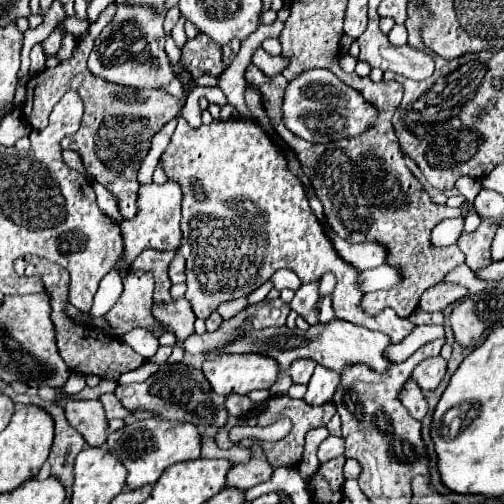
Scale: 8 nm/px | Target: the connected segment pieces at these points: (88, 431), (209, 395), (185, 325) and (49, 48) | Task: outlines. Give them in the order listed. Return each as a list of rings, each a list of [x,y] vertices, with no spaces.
[[[69,401],[65,403],[65,417],[71,427],[75,427],[87,445],[101,447],[107,439],[107,419],[101,401]]]
[[[163,365],[159,373],[149,377],[143,383],[131,383],[131,385],[117,385],[115,397],[121,401],[125,409],[139,409],[139,411],[153,411],[161,419],[179,421],[179,423],[193,423],[193,425],[215,425],[221,429],[227,423],[227,409],[225,409],[225,397],[217,395],[205,375],[201,375],[201,369],[189,367],[189,365]]]
[[[185,297],[173,299],[169,303],[155,303],[153,317],[159,323],[167,325],[179,341],[185,341],[189,335],[193,335],[195,315],[193,315],[193,309]]]
[[[51,33],[43,43],[41,43],[41,47],[43,47],[43,53],[45,53],[45,57],[51,57],[51,55],[55,55],[57,51],[59,51],[59,47],[61,47],[61,33]]]

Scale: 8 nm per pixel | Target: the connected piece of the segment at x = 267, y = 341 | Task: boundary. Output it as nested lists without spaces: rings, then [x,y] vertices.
[[[335,319],[327,325],[317,323],[317,325],[309,327],[307,331],[301,331],[301,329],[291,331],[287,327],[269,327],[269,329],[261,329],[261,331],[249,331],[243,337],[219,347],[217,351],[219,353],[259,353],[259,355],[267,355],[267,357],[275,359],[279,365],[279,375],[269,391],[273,397],[279,397],[279,395],[285,395],[287,389],[293,385],[287,369],[295,359],[313,359],[317,365],[323,365],[333,371],[341,371],[341,367],[347,367],[349,363],[365,363],[365,365],[373,367],[375,371],[385,371],[387,367],[391,367],[391,363],[383,357],[385,347],[389,347],[387,335]]]

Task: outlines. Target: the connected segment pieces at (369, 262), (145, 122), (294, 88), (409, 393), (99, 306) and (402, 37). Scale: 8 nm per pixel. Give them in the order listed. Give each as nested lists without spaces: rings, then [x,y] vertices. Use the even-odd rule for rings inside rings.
[[[329,229],[327,235],[333,241],[333,247],[339,253],[339,257],[345,263],[353,265],[355,269],[359,269],[359,271],[371,269],[371,267],[379,267],[387,259],[383,247],[377,247],[377,243],[365,243],[365,245],[363,243],[359,243],[359,245],[345,243],[345,239],[337,239],[337,235],[333,235],[331,229]]]
[[[107,7],[99,21],[89,27],[89,35],[81,41],[77,41],[73,59],[59,63],[55,69],[43,69],[27,83],[27,97],[23,105],[23,115],[31,123],[33,129],[45,129],[47,117],[51,115],[53,107],[59,103],[59,97],[63,97],[69,89],[75,89],[81,99],[85,101],[85,115],[81,121],[81,129],[63,139],[63,149],[73,149],[81,155],[83,165],[87,173],[105,185],[113,195],[119,199],[119,207],[125,219],[133,219],[137,213],[137,171],[151,147],[151,139],[157,131],[161,131],[163,125],[167,125],[171,119],[181,115],[181,109],[185,103],[175,99],[173,95],[165,91],[153,91],[153,89],[133,89],[125,85],[115,85],[105,79],[99,79],[91,75],[87,69],[87,53],[93,49],[95,35],[101,33],[105,23],[113,17],[113,7]]]
[[[309,69],[291,79],[283,93],[281,113],[285,127],[309,143],[357,137],[361,131],[365,131],[365,127],[373,125],[373,119],[377,119],[377,109],[371,103],[365,103],[357,91],[353,91],[327,69]]]
[[[407,381],[403,385],[403,389],[399,391],[397,399],[403,403],[403,407],[409,411],[409,415],[413,419],[421,421],[425,417],[425,413],[427,413],[427,401],[425,401],[425,397],[423,397],[423,393],[417,387],[415,381]]]
[[[113,269],[99,285],[99,291],[95,295],[95,303],[89,311],[91,317],[103,317],[111,307],[113,303],[119,299],[123,287],[121,287],[121,273],[117,269]]]
[[[395,25],[391,29],[391,33],[389,33],[389,41],[393,45],[405,45],[407,43],[407,29],[405,29],[405,25]]]

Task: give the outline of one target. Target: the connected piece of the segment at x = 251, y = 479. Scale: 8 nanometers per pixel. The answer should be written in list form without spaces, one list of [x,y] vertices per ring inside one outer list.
[[[251,445],[251,459],[239,465],[231,465],[229,473],[227,473],[227,487],[239,487],[243,491],[247,491],[249,487],[267,481],[273,473],[273,469],[269,467],[263,449],[259,445]]]

